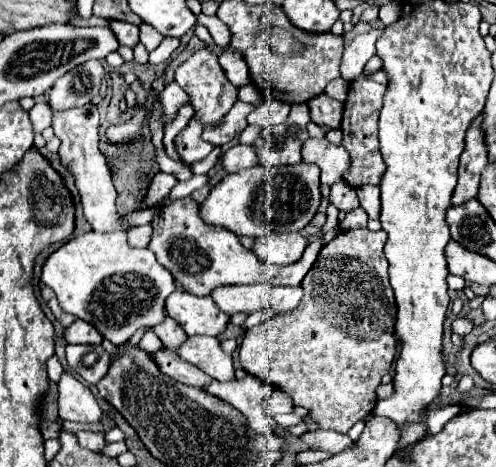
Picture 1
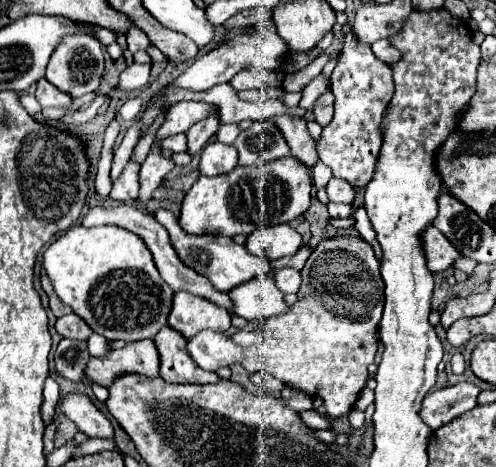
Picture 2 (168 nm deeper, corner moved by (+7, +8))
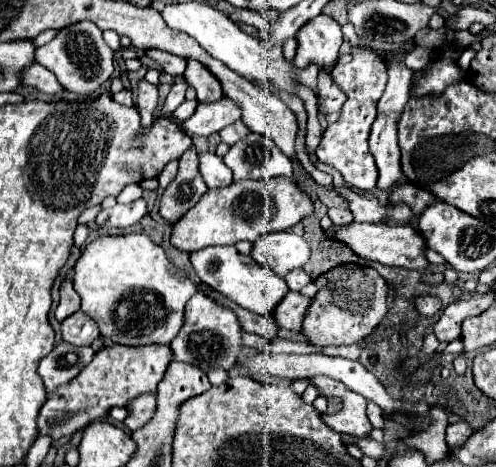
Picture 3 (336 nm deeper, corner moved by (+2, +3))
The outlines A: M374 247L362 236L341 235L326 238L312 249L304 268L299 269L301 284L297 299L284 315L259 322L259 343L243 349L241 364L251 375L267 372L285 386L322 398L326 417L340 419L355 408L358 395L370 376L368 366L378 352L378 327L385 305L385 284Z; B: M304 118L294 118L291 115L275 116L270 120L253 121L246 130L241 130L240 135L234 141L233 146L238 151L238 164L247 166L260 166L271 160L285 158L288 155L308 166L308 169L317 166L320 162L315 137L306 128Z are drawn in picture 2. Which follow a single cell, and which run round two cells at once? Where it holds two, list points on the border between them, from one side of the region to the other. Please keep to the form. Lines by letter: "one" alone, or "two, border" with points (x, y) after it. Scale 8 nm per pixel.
A: one
B: two, border (270, 120), (275, 123), (286, 140), (291, 154)

